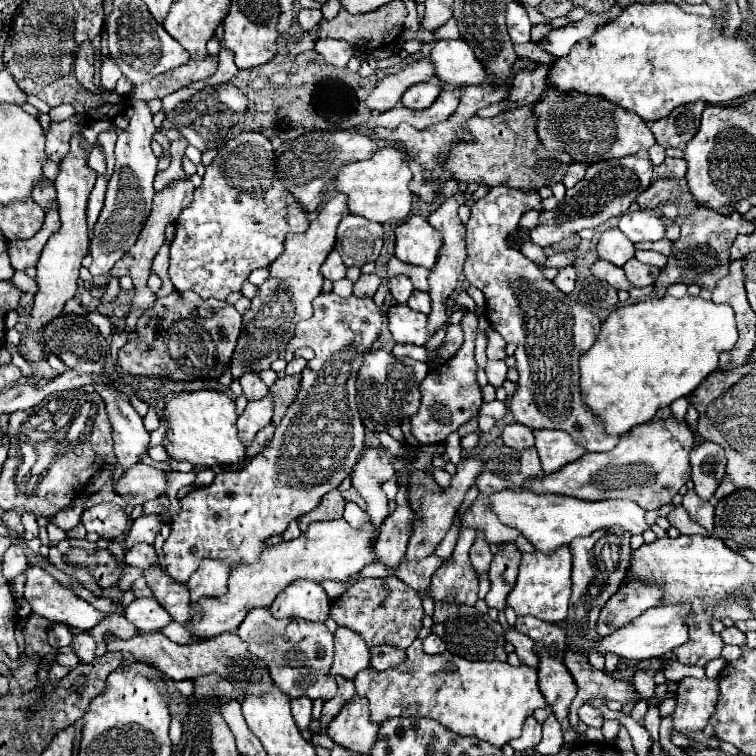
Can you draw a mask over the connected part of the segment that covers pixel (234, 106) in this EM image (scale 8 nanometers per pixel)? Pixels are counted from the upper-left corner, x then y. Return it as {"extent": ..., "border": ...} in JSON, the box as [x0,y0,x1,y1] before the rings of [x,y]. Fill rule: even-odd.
{"extent":[217,83,249,111],"border":[[[221,83],[221,85],[217,85],[217,97],[231,111],[245,111],[247,105],[249,105],[247,97],[233,83]]]}

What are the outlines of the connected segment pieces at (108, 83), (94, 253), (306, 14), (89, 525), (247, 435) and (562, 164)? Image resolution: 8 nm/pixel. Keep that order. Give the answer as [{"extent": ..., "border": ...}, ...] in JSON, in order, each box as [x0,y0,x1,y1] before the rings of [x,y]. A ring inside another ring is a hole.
[{"extent":[101,67,121,89],"border":[[[107,67],[107,69],[103,69],[103,73],[101,73],[103,89],[113,89],[119,77],[121,77],[121,69],[119,67]]]},{"extent":[91,99,159,275],"border":[[[133,99],[131,103],[133,109],[129,115],[129,125],[125,131],[119,133],[115,145],[115,173],[109,179],[105,207],[95,225],[95,237],[91,239],[91,275],[105,275],[129,251],[129,247],[137,241],[153,205],[153,177],[157,173],[159,159],[151,151],[151,139],[157,129],[153,125],[147,101]]]},{"extent":[297,9,323,31],"border":[[[301,9],[297,15],[297,23],[303,31],[313,31],[321,19],[323,19],[323,13],[319,9]]]},{"extent":[83,503,129,539],"border":[[[99,503],[83,513],[83,525],[89,533],[97,533],[103,539],[115,539],[127,531],[129,517],[115,503]]]},{"extent":[237,395,273,447],"border":[[[267,395],[261,401],[249,401],[247,403],[247,409],[237,419],[239,439],[243,441],[243,445],[249,447],[253,443],[257,431],[261,431],[263,427],[267,427],[271,423],[271,415],[273,415],[273,399],[271,399],[271,395]]]},{"extent":[443,107,573,191],"border":[[[517,107],[513,111],[505,111],[493,119],[469,119],[467,129],[473,133],[475,141],[457,143],[443,163],[449,171],[453,171],[457,181],[479,183],[487,187],[505,185],[509,189],[521,191],[539,191],[541,187],[561,183],[569,165],[573,165],[573,157],[565,151],[549,151],[541,145],[537,137],[537,117],[533,115],[533,107]]]}]

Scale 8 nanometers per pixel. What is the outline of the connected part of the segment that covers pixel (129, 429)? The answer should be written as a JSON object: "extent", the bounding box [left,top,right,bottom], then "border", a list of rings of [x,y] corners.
{"extent":[99,383,149,469],"border":[[[105,383],[105,385],[107,385],[105,393],[99,395],[105,401],[107,415],[111,421],[117,463],[123,469],[129,469],[139,461],[139,455],[145,453],[149,443],[149,433],[143,427],[143,419],[131,407],[129,397],[113,389],[113,383]]]}

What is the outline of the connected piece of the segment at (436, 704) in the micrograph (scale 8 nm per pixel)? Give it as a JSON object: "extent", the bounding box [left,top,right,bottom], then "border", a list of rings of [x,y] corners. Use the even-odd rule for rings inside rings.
{"extent":[355,639,545,747],"border":[[[421,639],[405,651],[407,659],[385,671],[365,669],[357,673],[355,689],[359,697],[369,701],[371,721],[383,723],[393,717],[429,717],[457,735],[469,735],[503,747],[521,735],[523,721],[535,709],[545,707],[545,697],[537,685],[537,671],[501,661],[467,661],[449,651],[427,655]]]}

